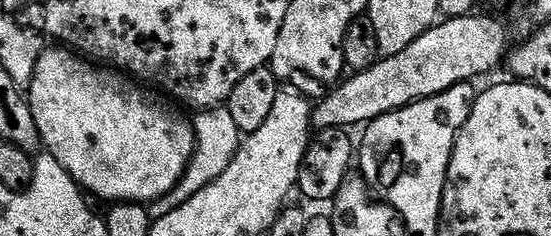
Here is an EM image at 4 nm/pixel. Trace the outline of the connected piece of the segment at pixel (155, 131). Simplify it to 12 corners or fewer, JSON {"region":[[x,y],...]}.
{"region":[[66,47],[39,55],[31,116],[92,197],[178,186],[192,125]]}

